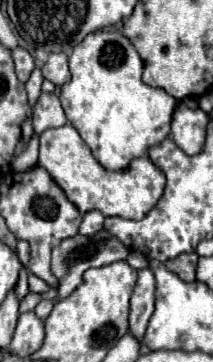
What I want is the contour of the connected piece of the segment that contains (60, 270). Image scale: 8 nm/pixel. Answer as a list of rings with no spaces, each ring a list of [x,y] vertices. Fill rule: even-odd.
[[[100,230],[96,236],[76,234],[68,240],[62,240],[60,246],[52,250],[52,274],[58,280],[58,288],[70,288],[72,292],[82,282],[82,274],[88,268],[102,268],[112,262],[126,260],[126,256],[128,256],[128,248],[124,248],[124,244],[120,244],[120,240],[116,240],[116,236],[112,236],[106,230]]]

